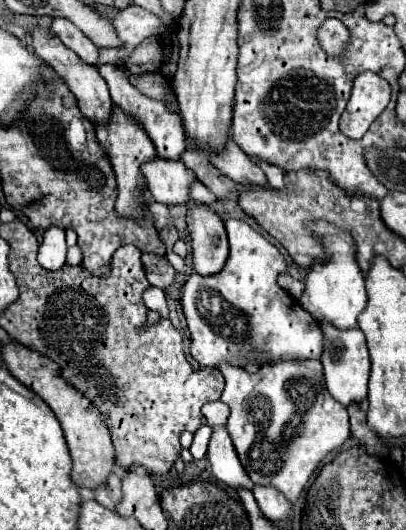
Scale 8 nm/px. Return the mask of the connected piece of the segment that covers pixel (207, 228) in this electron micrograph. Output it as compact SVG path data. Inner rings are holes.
M193 206L187 212L187 226L193 248L193 268L201 276L217 274L229 256L227 232L221 216L209 206Z

